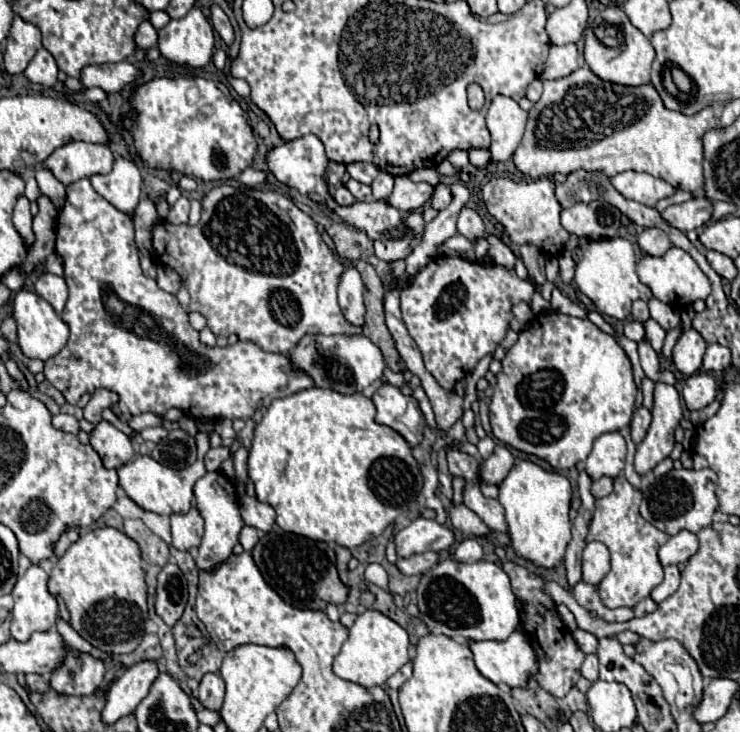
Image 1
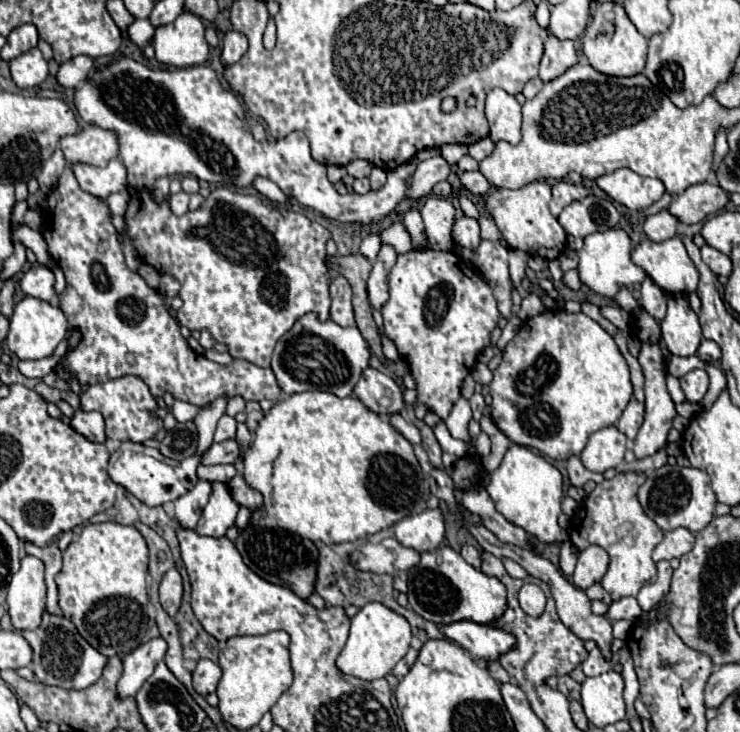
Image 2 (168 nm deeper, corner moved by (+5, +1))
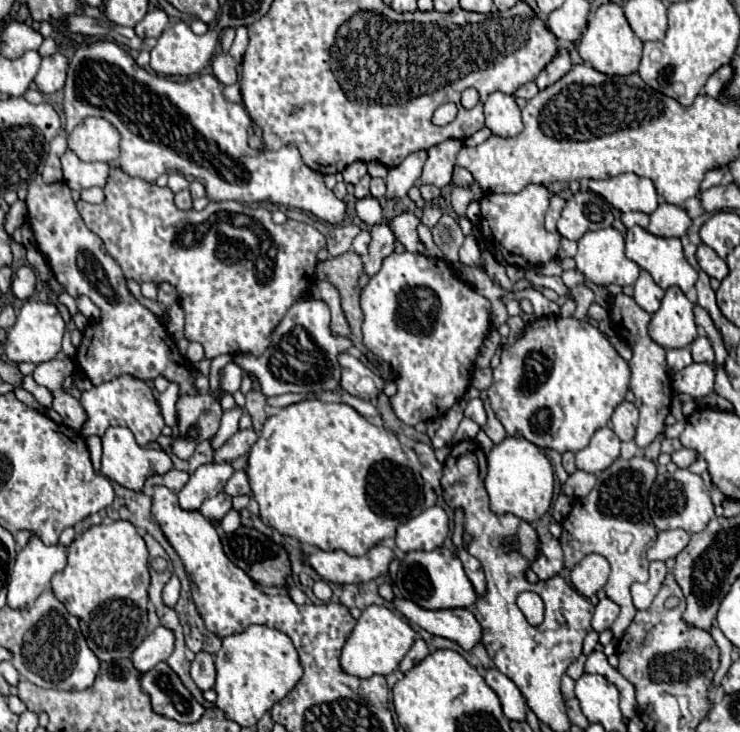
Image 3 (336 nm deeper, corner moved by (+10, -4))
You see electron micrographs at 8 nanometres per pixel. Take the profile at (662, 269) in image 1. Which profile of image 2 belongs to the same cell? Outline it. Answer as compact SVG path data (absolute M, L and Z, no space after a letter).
M678 236L664 242L642 240L632 252L632 262L668 294L690 294L698 288L700 274Z

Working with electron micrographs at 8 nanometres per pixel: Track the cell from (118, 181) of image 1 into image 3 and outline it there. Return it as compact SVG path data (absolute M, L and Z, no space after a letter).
M65 151L61 157L61 165L63 165L63 175L65 175L65 183L75 189L89 189L89 187L105 187L107 183L107 163L83 163L73 151Z

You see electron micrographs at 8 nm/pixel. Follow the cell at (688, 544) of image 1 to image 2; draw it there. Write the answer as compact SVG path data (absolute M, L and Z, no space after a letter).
M678 528L678 530L664 534L664 540L654 548L652 558L654 558L654 562L680 558L686 552L690 552L692 546L694 546L694 534L686 528Z

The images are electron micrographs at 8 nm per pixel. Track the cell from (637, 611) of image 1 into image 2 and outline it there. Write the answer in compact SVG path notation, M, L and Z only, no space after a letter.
M632 596L612 602L606 614L608 620L630 620L630 622L636 622L640 616L642 616L642 608L638 606L638 600Z

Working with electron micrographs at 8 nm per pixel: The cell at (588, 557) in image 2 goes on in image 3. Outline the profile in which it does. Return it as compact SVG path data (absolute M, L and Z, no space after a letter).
M587 555L571 569L571 583L585 597L593 597L599 589L603 589L607 577L609 561L603 555Z

